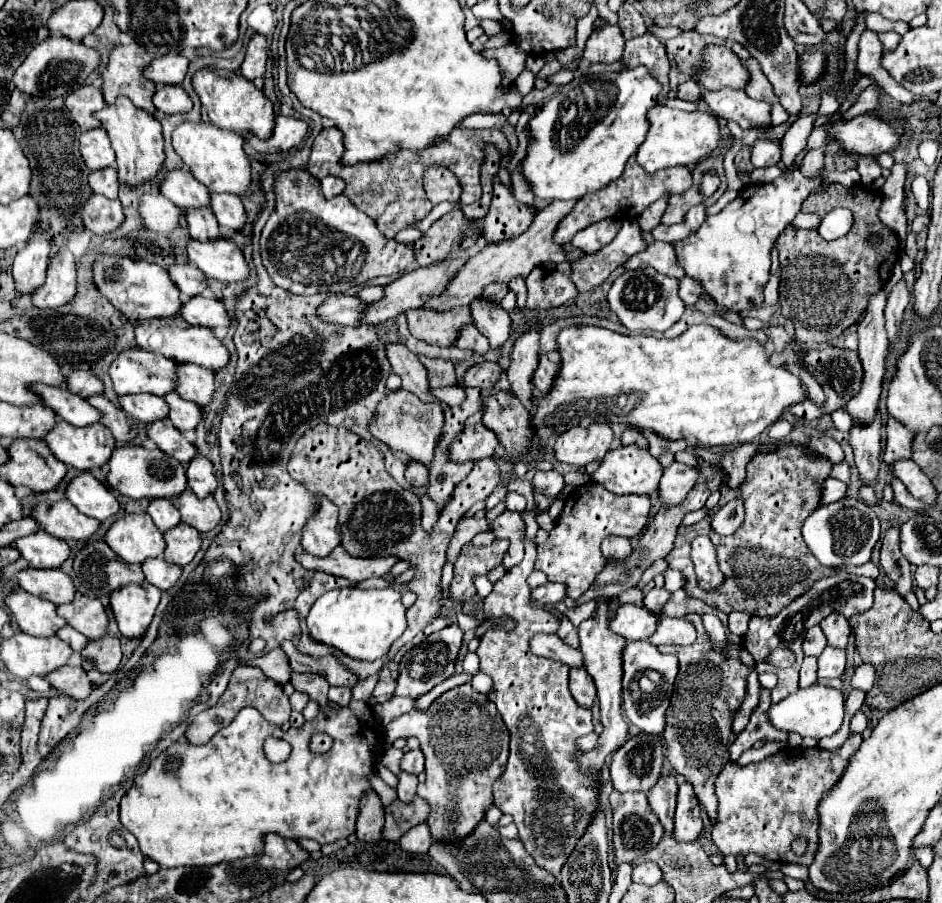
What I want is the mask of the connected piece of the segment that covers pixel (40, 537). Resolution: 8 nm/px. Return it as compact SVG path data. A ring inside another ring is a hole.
M45 531L19 537L19 541L15 541L13 545L21 553L21 557L37 569L57 569L71 553L71 545L67 541L51 537Z

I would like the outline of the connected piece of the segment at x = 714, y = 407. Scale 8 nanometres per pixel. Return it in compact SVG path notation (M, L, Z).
M571 325L557 335L557 351L561 355L561 367L555 385L551 385L547 395L535 397L531 415L535 443L541 449L551 437L555 439L575 425L589 427L591 423L625 423L637 429L649 429L657 437L671 441L693 437L703 447L739 445L753 441L787 407L805 399L799 379L787 373L785 367L771 365L763 345L755 339L731 341L709 325L693 325L675 339L629 337L595 325Z

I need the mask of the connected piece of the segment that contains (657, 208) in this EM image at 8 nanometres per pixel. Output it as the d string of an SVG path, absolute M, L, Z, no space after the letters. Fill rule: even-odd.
M661 197L659 201L651 203L651 207L647 207L647 209L637 217L637 223L641 225L641 229L651 231L653 225L659 225L659 223L661 223L661 217L663 217L663 213L665 213L665 209L667 209L667 201L669 201L669 197Z

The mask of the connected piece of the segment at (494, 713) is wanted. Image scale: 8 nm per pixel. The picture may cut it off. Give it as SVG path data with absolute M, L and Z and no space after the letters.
M471 683L459 685L459 687L455 687L455 689L447 691L447 693L443 693L437 701L433 701L431 707L429 707L425 713L421 713L421 711L409 711L409 713L397 717L395 721L391 721L391 723L383 729L383 739L385 739L387 745L391 745L397 737L417 737L417 739L421 741L421 751L425 753L425 773L427 773L427 779L425 779L425 783L419 783L417 795L423 797L423 799L431 805L431 815L429 815L429 819L427 819L427 825L429 825L429 829L431 829L433 839L447 843L447 841L459 841L459 839L467 837L467 835L477 827L477 823L483 819L485 811L491 807L491 803L493 803L493 791L491 791L491 787L493 787L493 783L501 777L501 773L505 771L507 757L509 757L509 731L507 731L507 727L505 727L505 723L503 723L503 719L501 719L501 715L499 715L499 711L497 711L495 703L489 701L483 693L477 693L477 691L471 687Z

